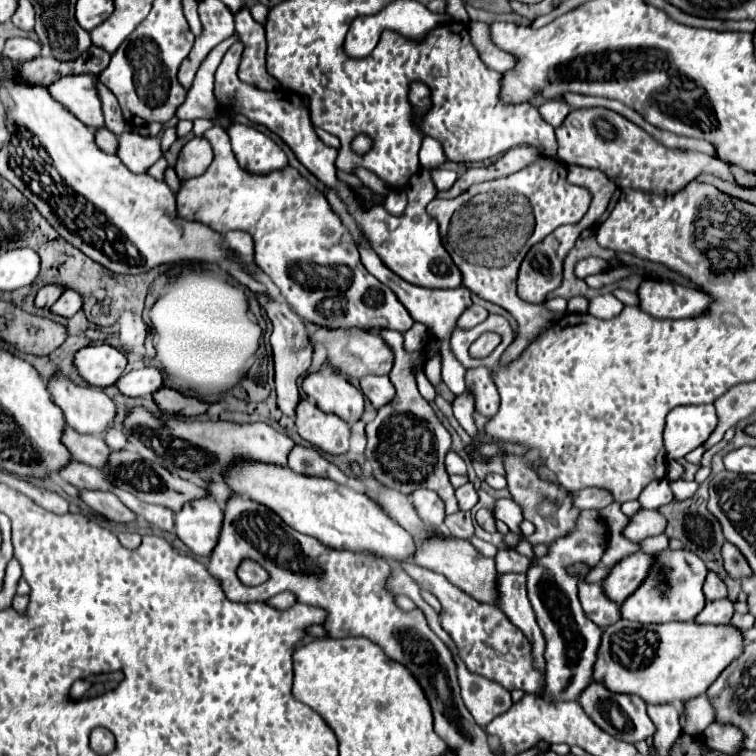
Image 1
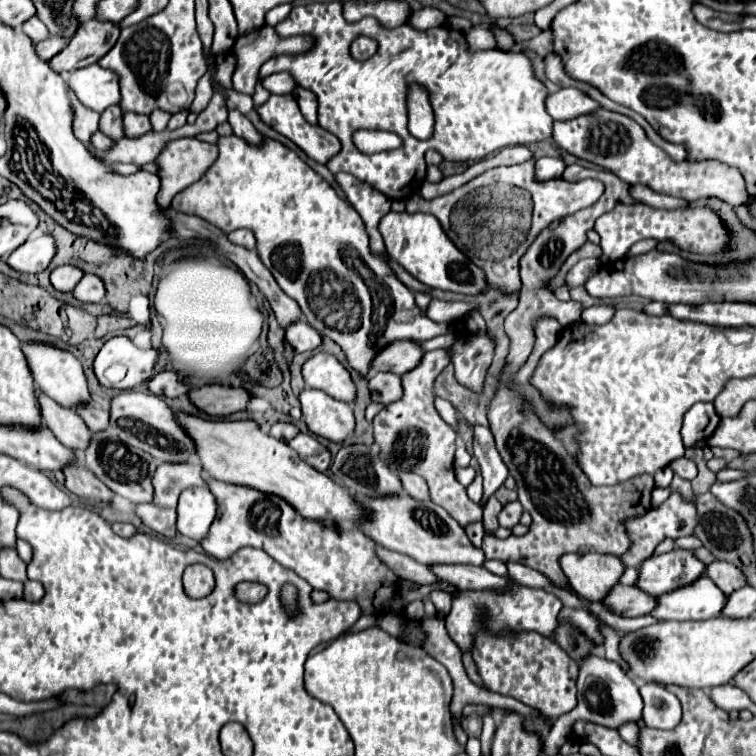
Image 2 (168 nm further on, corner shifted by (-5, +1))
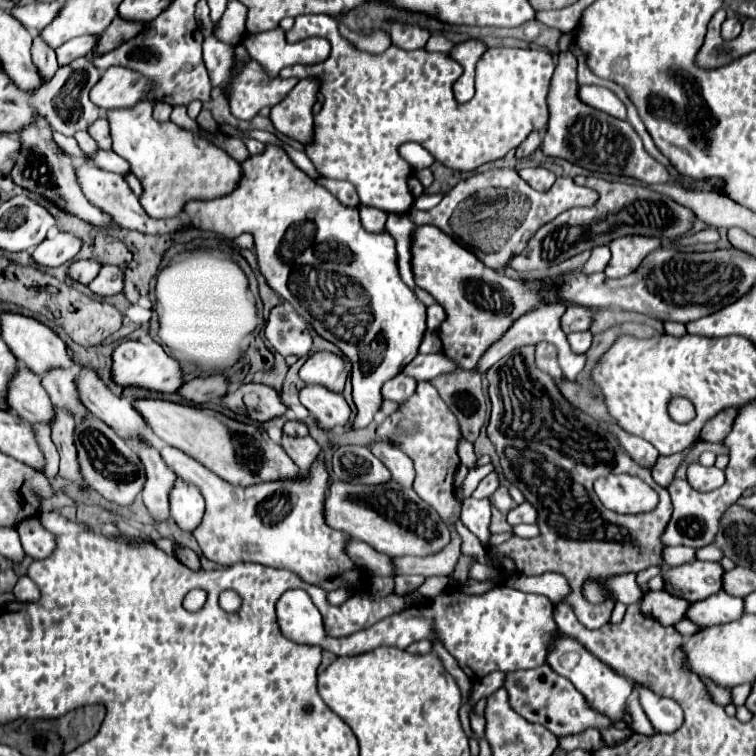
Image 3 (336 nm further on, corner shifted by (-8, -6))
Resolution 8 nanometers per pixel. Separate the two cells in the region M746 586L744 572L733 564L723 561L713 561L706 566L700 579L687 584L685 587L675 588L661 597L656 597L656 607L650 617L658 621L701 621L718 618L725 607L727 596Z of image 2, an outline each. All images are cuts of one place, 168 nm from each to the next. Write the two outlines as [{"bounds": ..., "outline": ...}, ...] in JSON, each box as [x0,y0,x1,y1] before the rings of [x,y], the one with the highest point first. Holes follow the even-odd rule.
[{"bounds":[704,562,746,596],"outline":[[[711,562],[711,564],[706,566],[704,574],[707,574],[709,579],[711,579],[726,596],[746,586],[744,572],[741,572],[739,568],[728,562]]]},{"bounds":[650,574,727,621],"outline":[[[707,574],[700,579],[656,597],[656,607],[650,617],[658,621],[701,621],[718,618],[727,596]]]}]

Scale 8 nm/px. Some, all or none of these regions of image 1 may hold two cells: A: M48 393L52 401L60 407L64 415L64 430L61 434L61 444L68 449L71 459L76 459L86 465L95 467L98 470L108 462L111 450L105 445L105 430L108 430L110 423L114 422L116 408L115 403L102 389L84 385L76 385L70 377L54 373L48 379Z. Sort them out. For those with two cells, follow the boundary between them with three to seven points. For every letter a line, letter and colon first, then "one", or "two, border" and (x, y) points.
A: two, border (67, 424), (78, 432), (94, 433), (102, 436)

